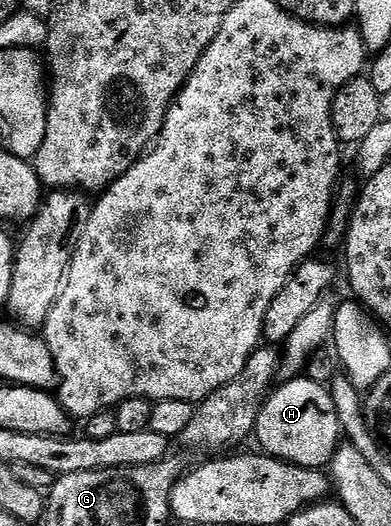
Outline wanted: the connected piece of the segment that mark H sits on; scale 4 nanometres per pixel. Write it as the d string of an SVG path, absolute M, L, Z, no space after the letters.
M304 376L281 382L265 399L255 438L261 441L260 449L264 453L283 462L292 462L294 466L305 466L309 470L328 467L343 438L332 393Z

